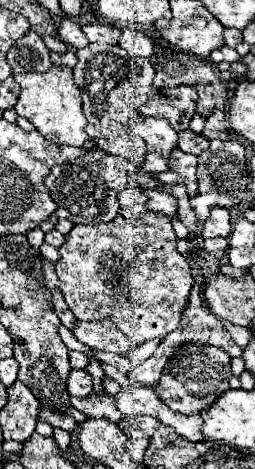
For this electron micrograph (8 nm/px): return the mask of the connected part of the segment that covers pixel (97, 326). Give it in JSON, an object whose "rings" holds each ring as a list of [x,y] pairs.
{"rings":[[[110,320],[76,322],[72,332],[78,342],[96,350],[114,352],[114,354],[126,354],[130,350],[128,340],[124,338],[124,334],[120,334],[116,324],[112,324]]]}

